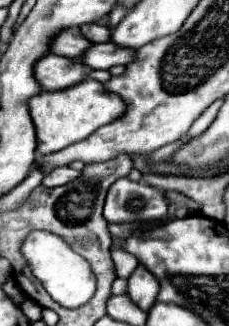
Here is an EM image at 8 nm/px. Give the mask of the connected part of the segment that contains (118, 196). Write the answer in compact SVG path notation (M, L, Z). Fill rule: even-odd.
M123 177L109 187L103 215L109 223L163 221L167 215L167 199L161 189Z

